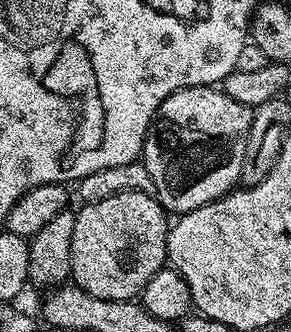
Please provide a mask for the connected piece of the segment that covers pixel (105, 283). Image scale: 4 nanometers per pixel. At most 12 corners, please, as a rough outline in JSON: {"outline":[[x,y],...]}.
{"outline":[[150,192],[75,212],[70,279],[135,300],[168,263]]}

